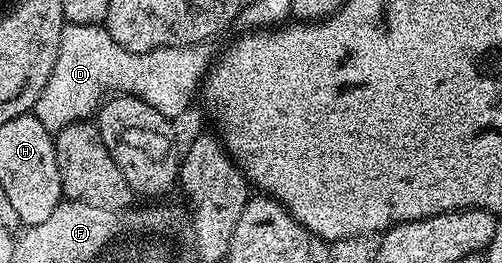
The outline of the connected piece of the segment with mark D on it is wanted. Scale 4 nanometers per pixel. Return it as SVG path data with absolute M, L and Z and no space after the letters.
M66 23L59 42L59 58L55 58L55 70L51 70L51 78L47 78L46 88L38 98L35 114L50 134L56 134L67 126L88 121L106 97L110 94L120 94L139 98L147 102L147 106L159 110L159 114L178 118L177 116L188 110L193 95L196 92L198 95L205 74L209 71L209 65L215 59L215 52L209 47L208 43L203 43L188 44L182 48L156 48L150 52L132 52L123 50L123 46L119 46L119 42L111 38L109 29L102 25Z

